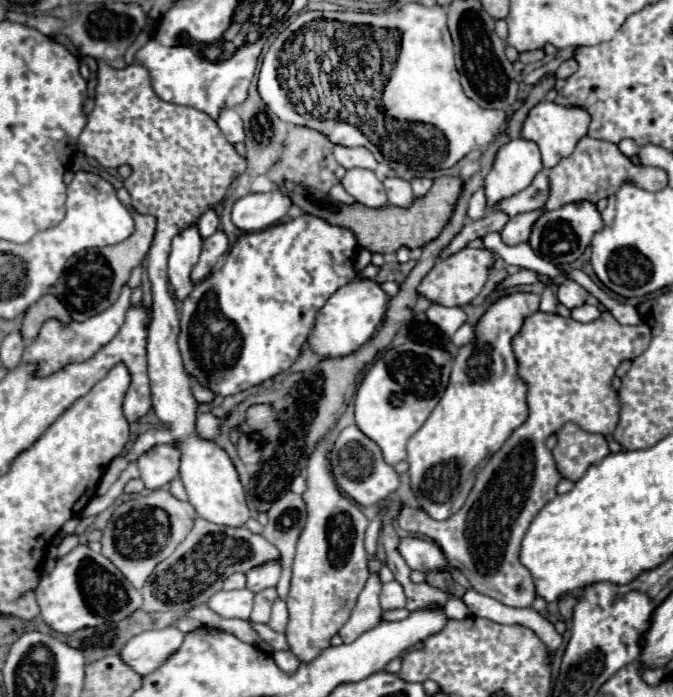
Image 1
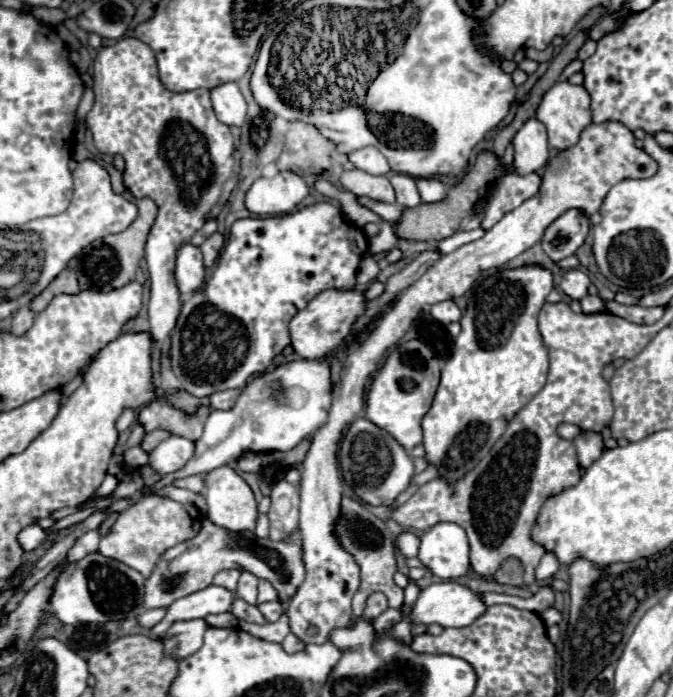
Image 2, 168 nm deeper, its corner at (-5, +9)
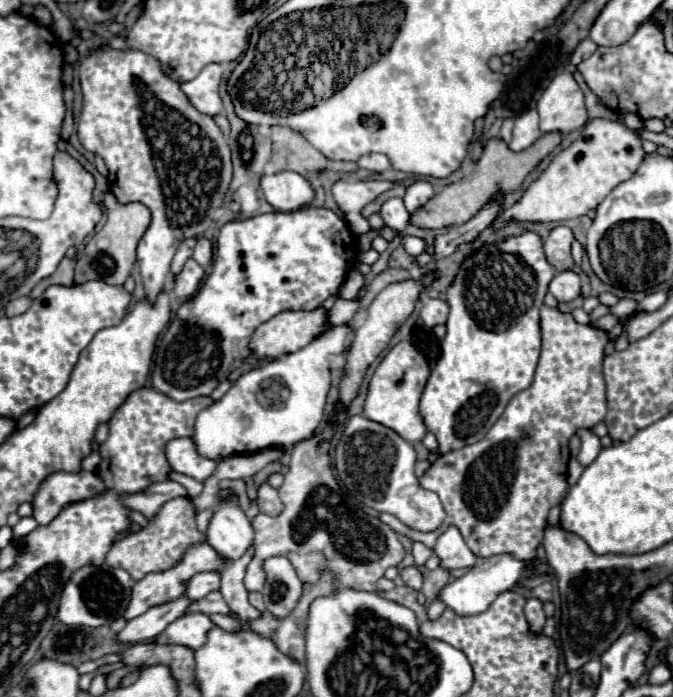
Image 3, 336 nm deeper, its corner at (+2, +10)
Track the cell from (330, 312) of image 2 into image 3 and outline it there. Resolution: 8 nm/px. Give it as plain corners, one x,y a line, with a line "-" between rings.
315,308
315,310
287,310
265,324
257,328
253,334
253,354
261,358
279,358
279,354
293,354
303,350
307,344
311,344
317,336
321,336
329,328
329,312
325,308

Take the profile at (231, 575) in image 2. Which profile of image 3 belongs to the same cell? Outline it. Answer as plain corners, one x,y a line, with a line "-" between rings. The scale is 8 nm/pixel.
199,572
199,574
193,576
193,580
189,580
185,594
187,594
191,600
201,600
201,598
205,598
209,592
219,590
219,586
221,586
221,576
219,576
219,572

